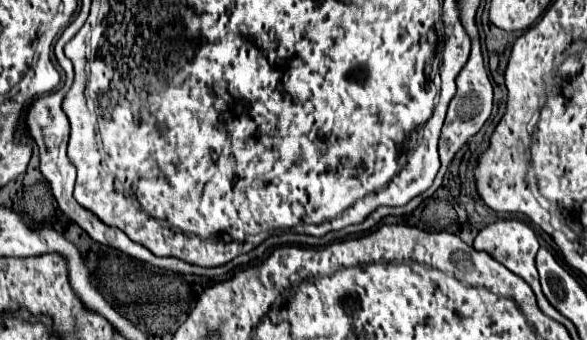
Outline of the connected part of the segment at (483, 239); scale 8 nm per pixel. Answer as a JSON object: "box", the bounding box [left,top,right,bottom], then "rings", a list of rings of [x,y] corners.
{"box":[474,219,562,323],"rings":[[[516,219],[496,221],[496,223],[484,227],[484,229],[476,235],[476,239],[474,239],[474,249],[492,255],[498,263],[502,263],[502,265],[504,265],[506,269],[510,269],[514,275],[522,277],[522,279],[532,287],[532,291],[536,293],[538,307],[542,309],[542,313],[560,323],[562,315],[546,301],[546,297],[544,297],[544,293],[542,293],[542,289],[540,289],[540,283],[538,283],[538,271],[536,271],[536,265],[534,265],[534,257],[536,257],[540,245],[538,245],[538,237],[535,231],[532,231],[530,226],[522,221],[516,221]]]}

